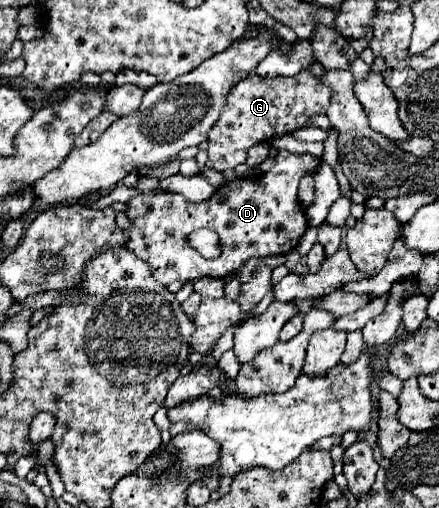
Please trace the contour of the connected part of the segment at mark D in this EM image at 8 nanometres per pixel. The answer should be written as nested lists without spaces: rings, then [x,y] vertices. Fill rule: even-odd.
[[[281,150],[275,158],[275,164],[269,172],[253,176],[253,178],[235,178],[231,182],[225,182],[217,192],[203,202],[187,202],[181,194],[163,192],[157,196],[137,196],[127,202],[127,216],[133,222],[133,230],[125,230],[125,236],[129,238],[127,248],[131,252],[149,262],[151,272],[155,280],[163,286],[169,286],[175,280],[181,282],[193,282],[195,278],[227,278],[235,274],[249,258],[263,258],[263,256],[277,256],[277,254],[289,254],[295,250],[307,232],[307,216],[297,200],[297,186],[303,176],[307,176],[311,170],[317,170],[321,166],[321,158],[311,154],[291,154],[287,150]],[[197,228],[209,228],[217,232],[221,242],[221,256],[215,260],[205,260],[197,250],[193,250],[187,244],[187,234],[191,234]]]

